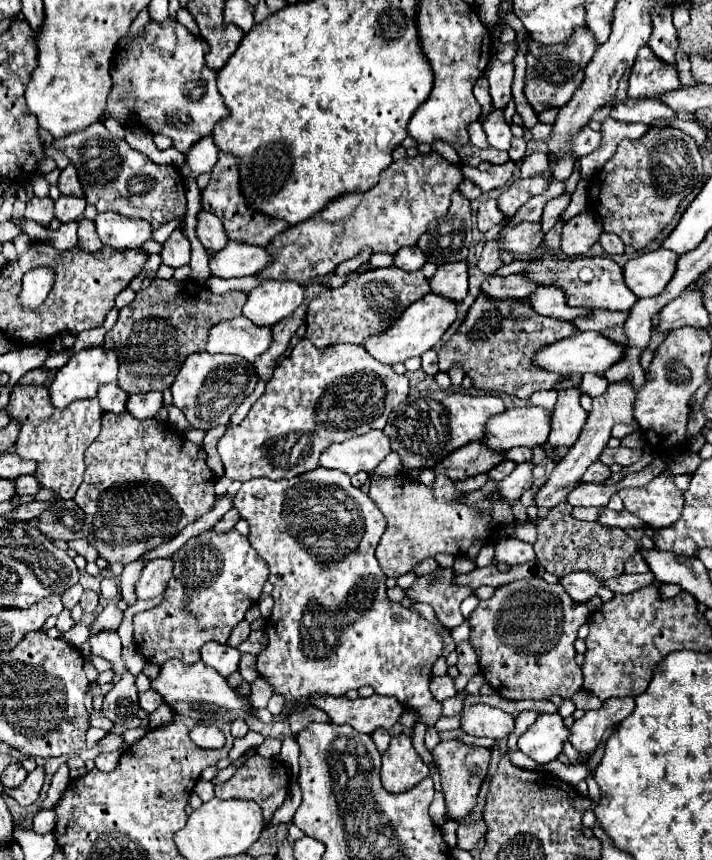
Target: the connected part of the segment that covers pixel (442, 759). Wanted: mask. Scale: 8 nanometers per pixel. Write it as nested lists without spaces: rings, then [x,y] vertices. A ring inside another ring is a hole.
[[[447,740],[447,742],[437,744],[437,748],[433,750],[433,758],[435,758],[437,770],[441,774],[447,814],[449,814],[451,820],[463,820],[477,802],[479,786],[481,786],[483,778],[487,776],[491,750],[481,748],[481,746],[467,746],[467,744],[459,742],[459,740]]]

